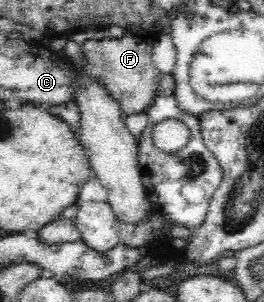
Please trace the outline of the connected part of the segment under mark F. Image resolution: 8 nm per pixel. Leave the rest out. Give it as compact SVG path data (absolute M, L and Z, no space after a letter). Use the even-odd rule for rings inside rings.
M129 27L121 39L111 37L89 39L80 46L84 52L84 69L119 103L121 113L133 115L146 111L156 98L157 87L162 73L155 68L152 60L156 34L148 29Z

